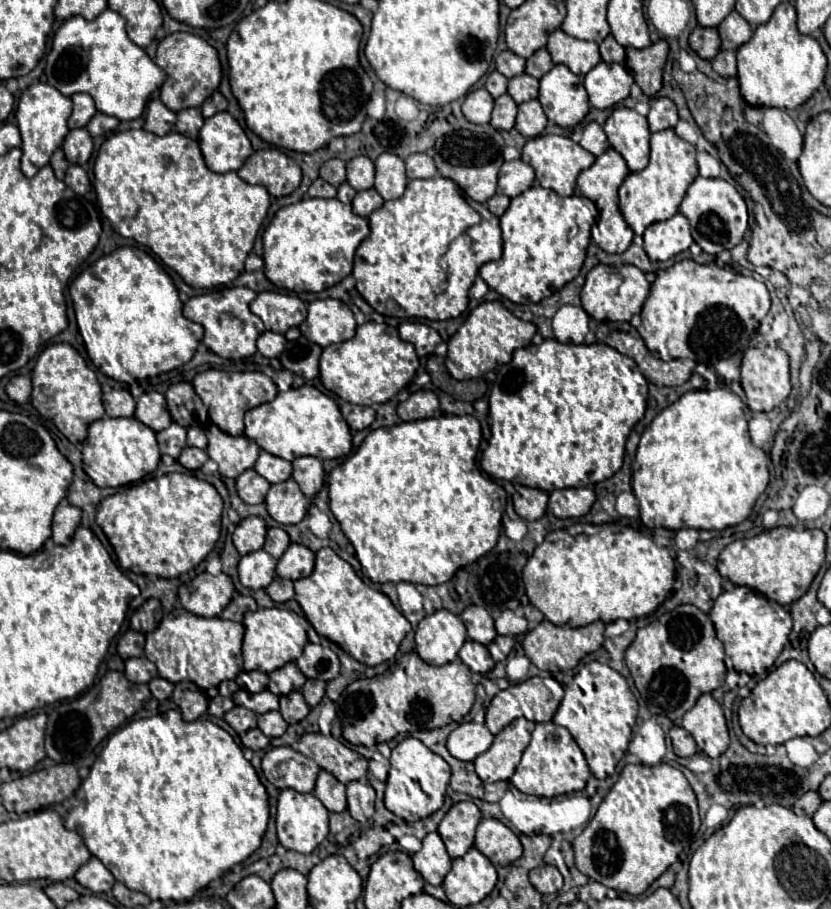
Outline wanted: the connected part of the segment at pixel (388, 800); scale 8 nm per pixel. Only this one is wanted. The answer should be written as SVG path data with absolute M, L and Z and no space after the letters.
M408 736L392 750L384 804L390 812L394 812L398 818L404 818L406 822L422 820L442 808L448 782L450 766L430 748L426 748L418 738Z

